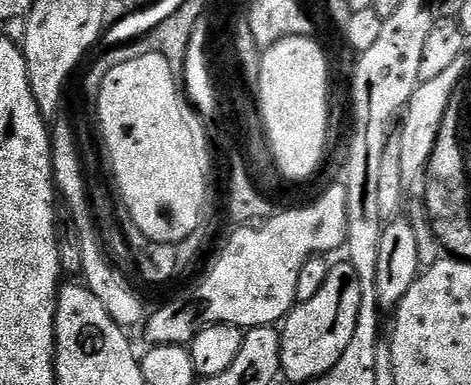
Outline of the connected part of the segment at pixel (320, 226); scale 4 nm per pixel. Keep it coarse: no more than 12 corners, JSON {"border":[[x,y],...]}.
{"border":[[341,183],[242,226],[149,313],[154,346],[285,321],[300,270],[346,242]]}

